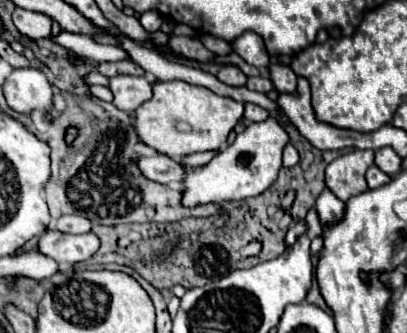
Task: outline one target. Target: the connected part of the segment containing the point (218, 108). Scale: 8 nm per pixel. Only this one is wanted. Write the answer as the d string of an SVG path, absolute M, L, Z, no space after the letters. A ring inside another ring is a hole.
M158 80L152 84L150 102L144 102L132 114L136 118L134 130L138 130L140 142L166 156L188 156L194 152L224 148L228 134L244 114L244 104L232 98L222 98L204 86L192 86L182 80ZM180 122L186 122L190 130L180 130Z

